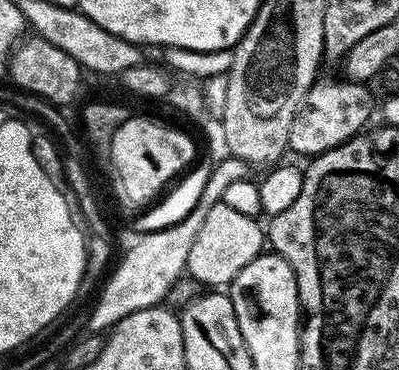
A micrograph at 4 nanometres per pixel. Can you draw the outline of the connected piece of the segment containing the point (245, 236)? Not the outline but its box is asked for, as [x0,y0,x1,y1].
[186,200,266,288]

